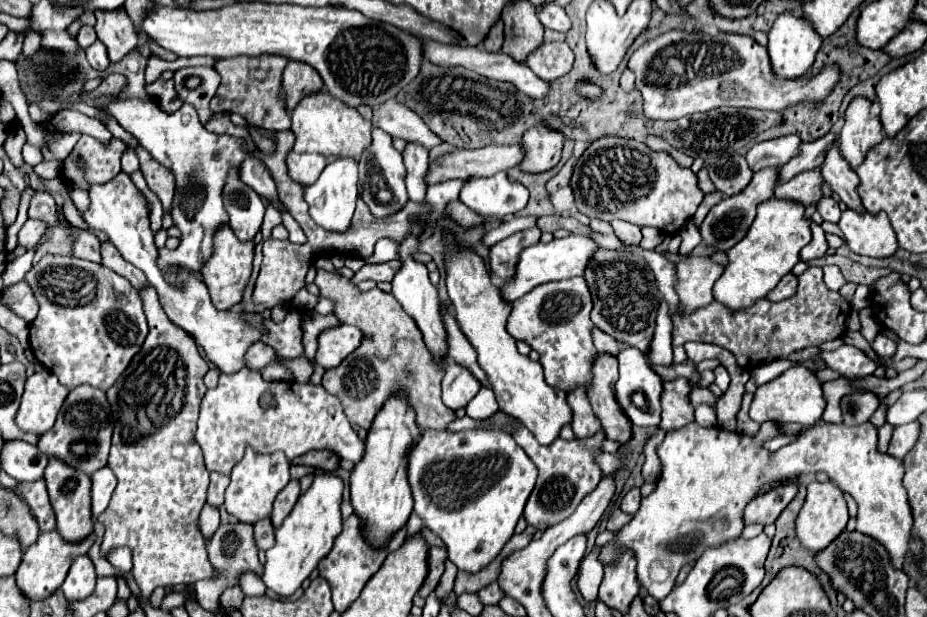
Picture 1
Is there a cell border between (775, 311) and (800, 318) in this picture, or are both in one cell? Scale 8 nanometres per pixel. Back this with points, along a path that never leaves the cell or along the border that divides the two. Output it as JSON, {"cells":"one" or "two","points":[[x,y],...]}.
{"cells":"one","points":[[791,327],[802,319]]}

